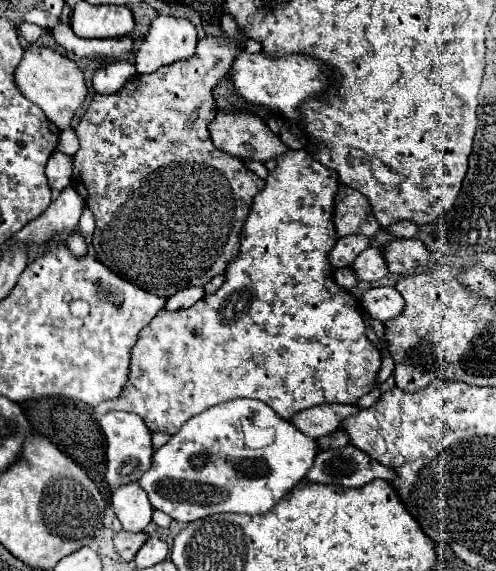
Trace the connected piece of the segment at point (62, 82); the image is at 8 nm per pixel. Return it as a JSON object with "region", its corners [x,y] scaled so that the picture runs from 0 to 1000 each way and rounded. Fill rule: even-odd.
{"region":[[[69,77],[48,91],[48,102],[32,119],[32,147],[44,158],[44,165],[69,182],[77,182],[97,203],[97,210],[105,210],[121,228],[133,228],[141,221],[149,200],[165,189],[177,168],[169,126],[153,116],[149,105],[125,98],[113,88]]]}

